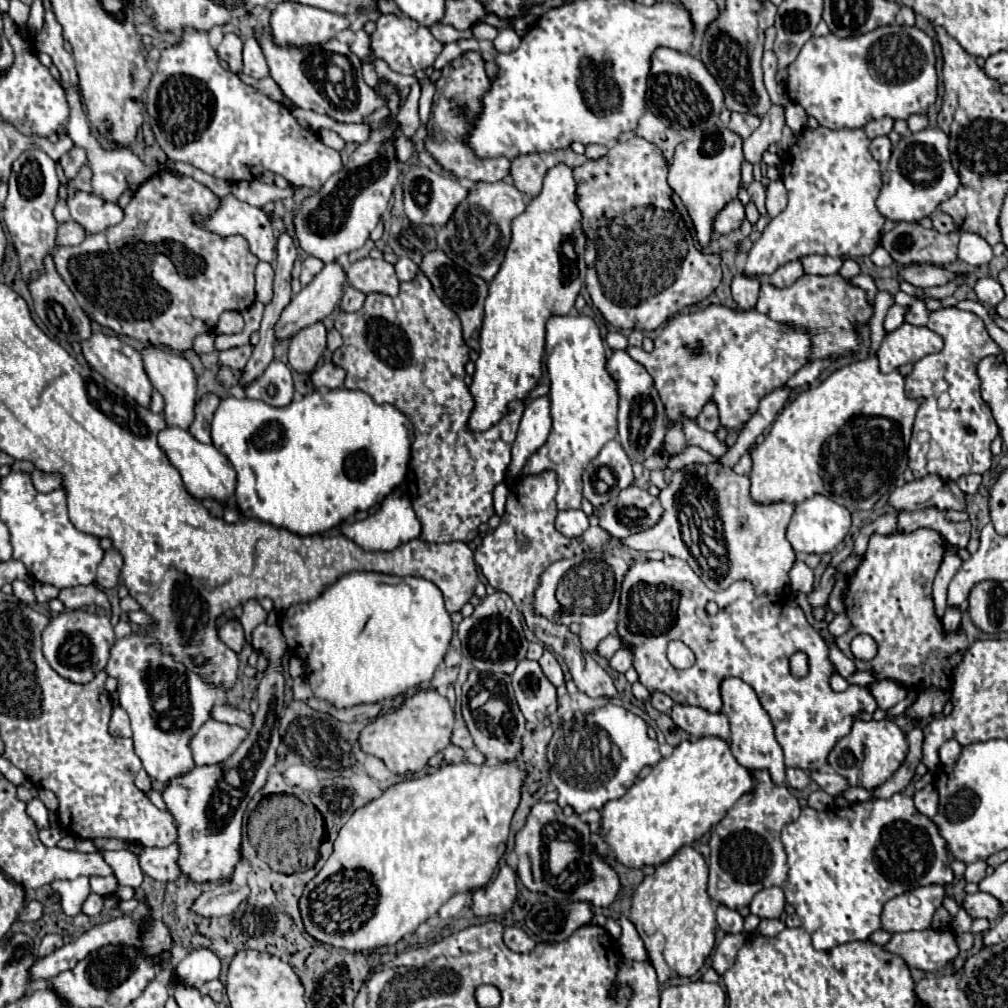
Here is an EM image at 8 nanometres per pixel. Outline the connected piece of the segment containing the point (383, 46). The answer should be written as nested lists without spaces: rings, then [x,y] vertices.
[[[383,14],[377,20],[377,30],[371,34],[371,50],[377,58],[385,60],[393,72],[411,76],[417,70],[431,68],[435,58],[441,54],[443,44],[435,40],[435,36],[429,32],[427,26],[421,26],[419,22],[405,18],[405,16]]]

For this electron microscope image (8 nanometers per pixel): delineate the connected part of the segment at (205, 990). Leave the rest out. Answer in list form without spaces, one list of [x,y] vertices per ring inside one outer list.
[[[211,980],[211,982],[203,984],[199,990],[201,990],[201,994],[211,996],[215,1002],[221,1002],[221,998],[223,998],[223,984],[221,984],[221,980]]]

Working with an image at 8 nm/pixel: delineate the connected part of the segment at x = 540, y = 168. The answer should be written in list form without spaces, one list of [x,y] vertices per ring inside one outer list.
[[[571,148],[553,150],[553,152],[519,154],[511,160],[511,178],[513,178],[513,184],[523,194],[533,198],[537,196],[537,192],[541,192],[541,182],[549,168],[557,164],[567,164],[571,168],[577,168],[585,164],[585,160],[587,160],[585,154],[577,154]]]

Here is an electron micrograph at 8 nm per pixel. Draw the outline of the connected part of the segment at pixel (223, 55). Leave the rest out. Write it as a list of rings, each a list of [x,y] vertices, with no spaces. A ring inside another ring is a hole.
[[[229,32],[225,34],[223,42],[217,46],[217,54],[223,62],[229,64],[231,72],[241,72],[241,50],[243,50],[243,42],[237,34]]]

